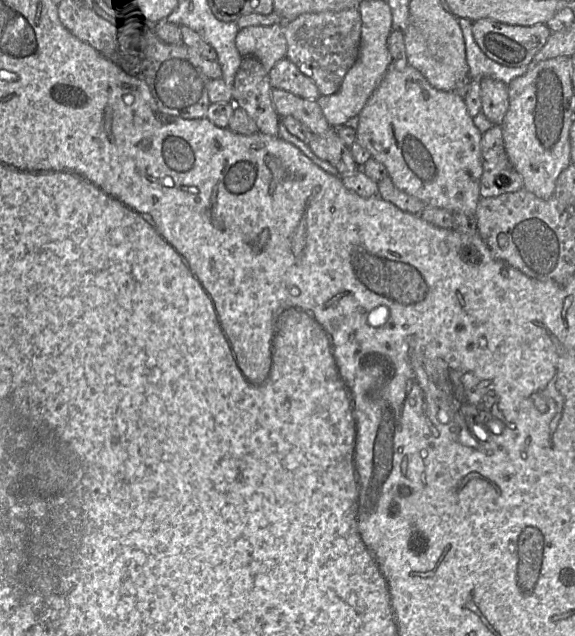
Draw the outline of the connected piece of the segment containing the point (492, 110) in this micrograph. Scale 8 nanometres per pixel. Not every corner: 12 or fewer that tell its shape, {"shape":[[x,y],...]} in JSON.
{"shape":[[480,80],[482,113],[501,126],[509,109],[509,87]]}

